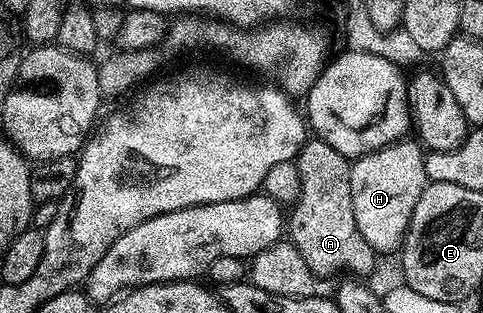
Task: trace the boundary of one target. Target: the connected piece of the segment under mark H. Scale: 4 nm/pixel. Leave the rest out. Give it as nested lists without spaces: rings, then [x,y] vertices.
[[[405,139],[351,162],[350,191],[354,199],[354,223],[358,223],[362,239],[370,243],[377,255],[395,254],[403,246],[410,215],[414,215],[414,207],[418,207],[418,199],[425,185],[429,184],[425,156],[419,140]]]

